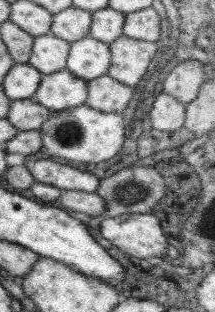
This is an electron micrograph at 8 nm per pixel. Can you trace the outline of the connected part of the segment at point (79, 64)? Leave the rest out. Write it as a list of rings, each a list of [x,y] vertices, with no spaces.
[[[92,36],[69,43],[67,69],[72,74],[86,81],[108,75],[111,50],[107,43]]]

